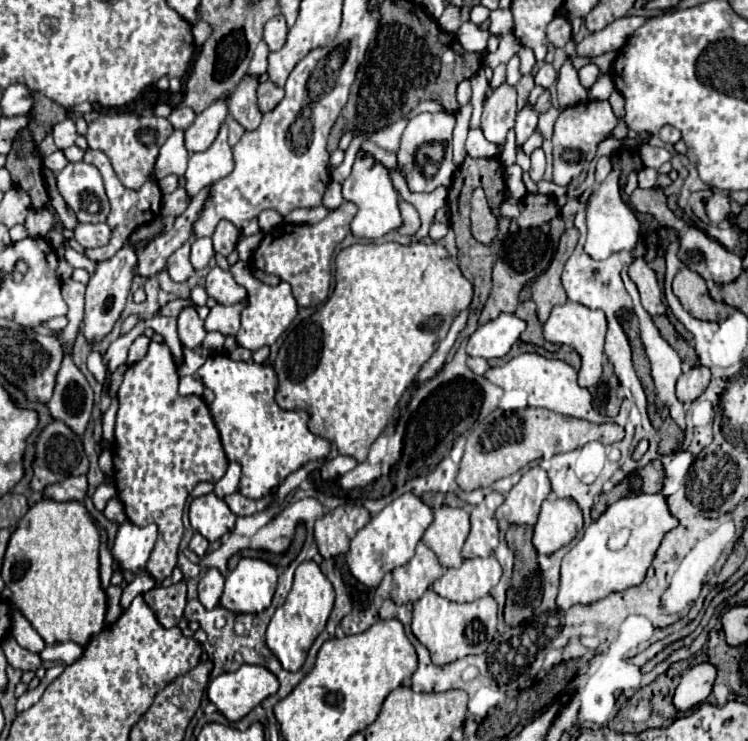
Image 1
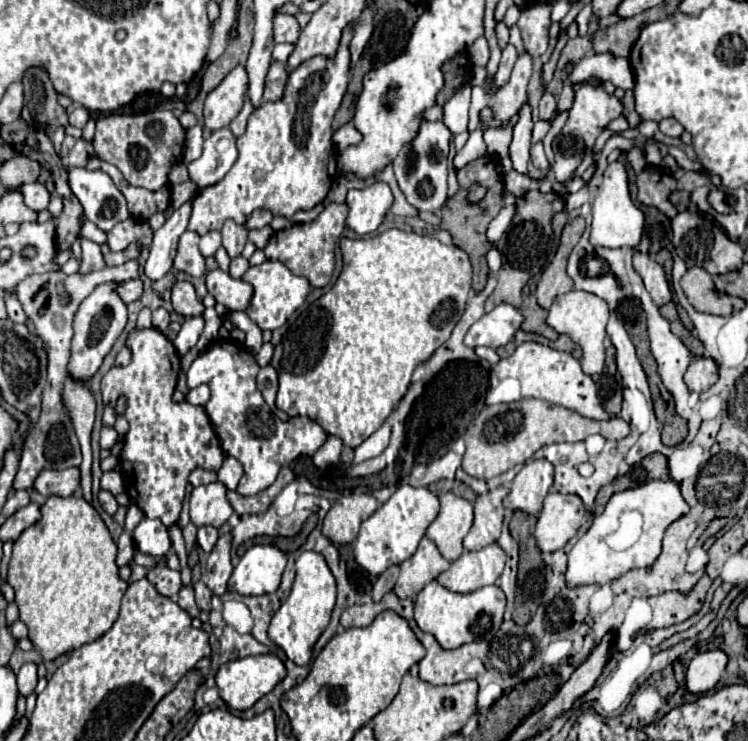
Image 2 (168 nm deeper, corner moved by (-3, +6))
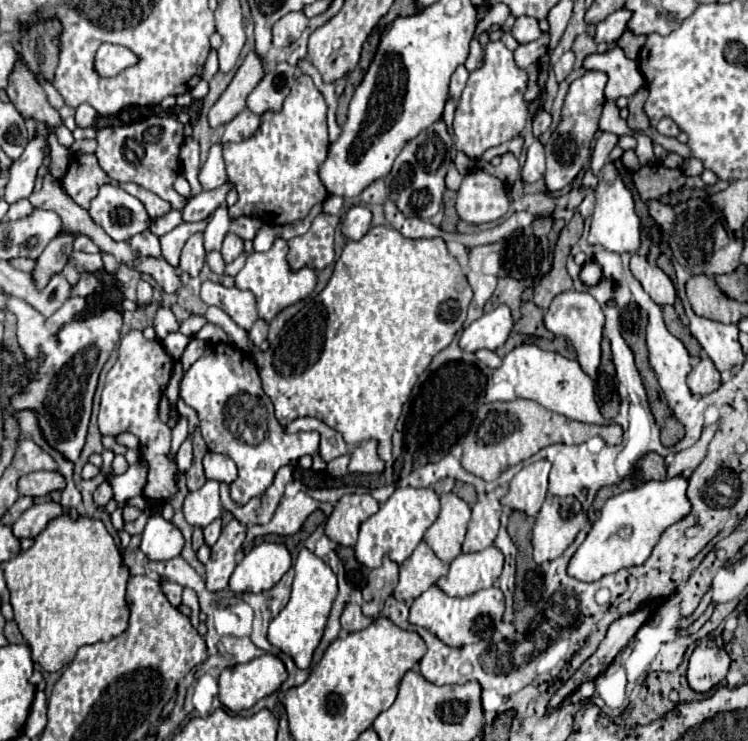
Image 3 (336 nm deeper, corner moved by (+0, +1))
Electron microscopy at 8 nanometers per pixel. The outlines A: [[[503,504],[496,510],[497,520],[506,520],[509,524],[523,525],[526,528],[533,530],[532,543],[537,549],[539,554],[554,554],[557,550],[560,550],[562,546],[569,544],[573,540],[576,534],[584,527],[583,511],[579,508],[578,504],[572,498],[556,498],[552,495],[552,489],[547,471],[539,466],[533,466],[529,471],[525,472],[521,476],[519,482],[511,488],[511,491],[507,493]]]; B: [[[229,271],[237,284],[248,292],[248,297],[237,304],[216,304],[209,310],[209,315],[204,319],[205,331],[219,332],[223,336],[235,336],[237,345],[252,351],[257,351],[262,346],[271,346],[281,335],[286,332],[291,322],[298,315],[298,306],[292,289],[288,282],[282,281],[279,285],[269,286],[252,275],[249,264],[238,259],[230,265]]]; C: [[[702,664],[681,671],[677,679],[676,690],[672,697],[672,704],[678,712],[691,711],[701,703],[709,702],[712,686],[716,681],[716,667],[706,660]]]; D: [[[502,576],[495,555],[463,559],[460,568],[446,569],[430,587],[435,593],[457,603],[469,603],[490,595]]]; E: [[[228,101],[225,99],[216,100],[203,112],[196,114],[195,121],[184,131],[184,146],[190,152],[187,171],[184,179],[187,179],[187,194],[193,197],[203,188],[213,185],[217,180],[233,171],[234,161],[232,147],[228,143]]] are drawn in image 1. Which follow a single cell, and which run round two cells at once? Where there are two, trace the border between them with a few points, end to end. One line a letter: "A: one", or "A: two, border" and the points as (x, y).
A: two, border (552, 495), (548, 496), (541, 503), (532, 529)
B: two, border (248, 297), (247, 305), (240, 312), (239, 327), (235, 332), (235, 336)
C: one
D: one
E: two, border (225, 121), (220, 125), (216, 136), (206, 149), (190, 154)

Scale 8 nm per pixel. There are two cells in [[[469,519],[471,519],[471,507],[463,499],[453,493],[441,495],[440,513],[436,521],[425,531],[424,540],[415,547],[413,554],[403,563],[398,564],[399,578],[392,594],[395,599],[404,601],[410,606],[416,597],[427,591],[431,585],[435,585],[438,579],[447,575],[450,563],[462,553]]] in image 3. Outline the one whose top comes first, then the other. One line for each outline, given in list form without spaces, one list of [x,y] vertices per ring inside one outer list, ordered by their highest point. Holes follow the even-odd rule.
[[[453,493],[440,498],[440,513],[436,521],[425,531],[424,541],[435,555],[450,564],[462,553],[462,544],[471,519],[471,507]]]
[[[422,540],[415,547],[413,554],[398,564],[398,567],[399,578],[392,595],[410,606],[416,597],[447,575],[450,564],[443,563]]]

